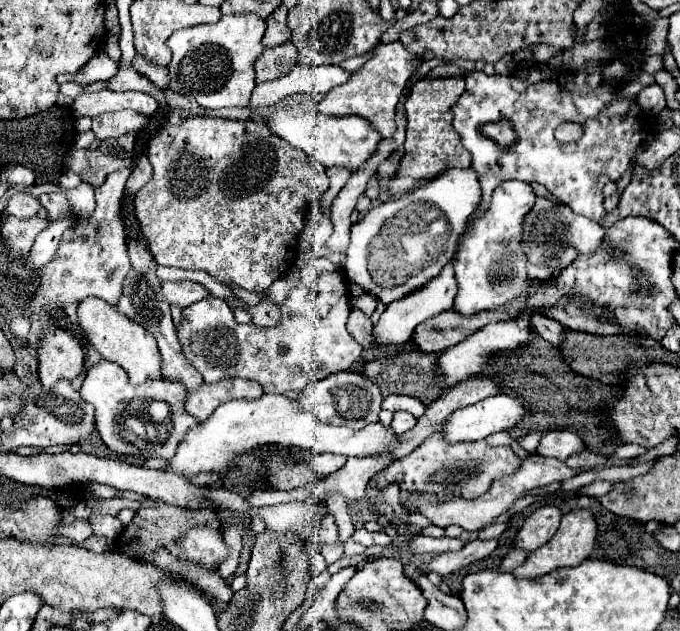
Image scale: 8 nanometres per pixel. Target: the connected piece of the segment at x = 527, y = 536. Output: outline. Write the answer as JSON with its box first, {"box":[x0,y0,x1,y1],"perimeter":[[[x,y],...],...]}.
{"box":[514,504,560,553],"perimeter":[[[544,504],[524,521],[520,531],[514,537],[514,549],[522,549],[526,553],[536,551],[544,543],[552,539],[560,525],[560,509],[554,505]]]}

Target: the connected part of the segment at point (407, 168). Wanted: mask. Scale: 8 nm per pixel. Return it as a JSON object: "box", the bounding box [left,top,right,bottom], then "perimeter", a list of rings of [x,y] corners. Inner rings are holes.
{"box":[388,77,470,197],"perimeter":[[[448,77],[448,79],[420,79],[412,85],[412,91],[406,99],[406,141],[404,141],[404,157],[400,159],[398,171],[390,177],[388,193],[400,197],[420,185],[432,181],[432,177],[444,173],[444,169],[468,169],[470,167],[470,153],[460,145],[458,135],[452,131],[450,113],[444,107],[450,107],[458,101],[464,93],[464,79],[462,77]]]}

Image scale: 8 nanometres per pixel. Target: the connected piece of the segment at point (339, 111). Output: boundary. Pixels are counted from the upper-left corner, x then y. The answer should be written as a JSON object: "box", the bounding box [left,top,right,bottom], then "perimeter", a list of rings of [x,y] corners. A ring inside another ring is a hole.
{"box":[318,41,416,137],"perimeter":[[[400,41],[396,43],[380,43],[372,57],[356,71],[350,75],[350,79],[334,89],[330,89],[324,99],[318,103],[318,109],[322,113],[328,113],[328,115],[336,115],[336,117],[342,117],[342,115],[360,115],[364,119],[370,121],[370,125],[382,135],[382,137],[392,137],[394,131],[396,131],[396,125],[394,125],[394,115],[396,115],[396,103],[410,79],[410,75],[416,71],[412,67],[412,59],[416,55],[410,53]]]}

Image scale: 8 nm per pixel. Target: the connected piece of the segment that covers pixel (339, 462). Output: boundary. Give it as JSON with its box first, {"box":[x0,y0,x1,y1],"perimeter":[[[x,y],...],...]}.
{"box":[308,453,346,477],"perimeter":[[[320,453],[320,455],[316,455],[316,457],[312,457],[312,459],[308,461],[308,465],[310,465],[316,473],[320,473],[320,475],[324,475],[324,477],[328,477],[328,475],[334,473],[334,471],[338,471],[344,463],[346,463],[346,457],[342,457],[342,455],[332,455],[332,453]]]}

